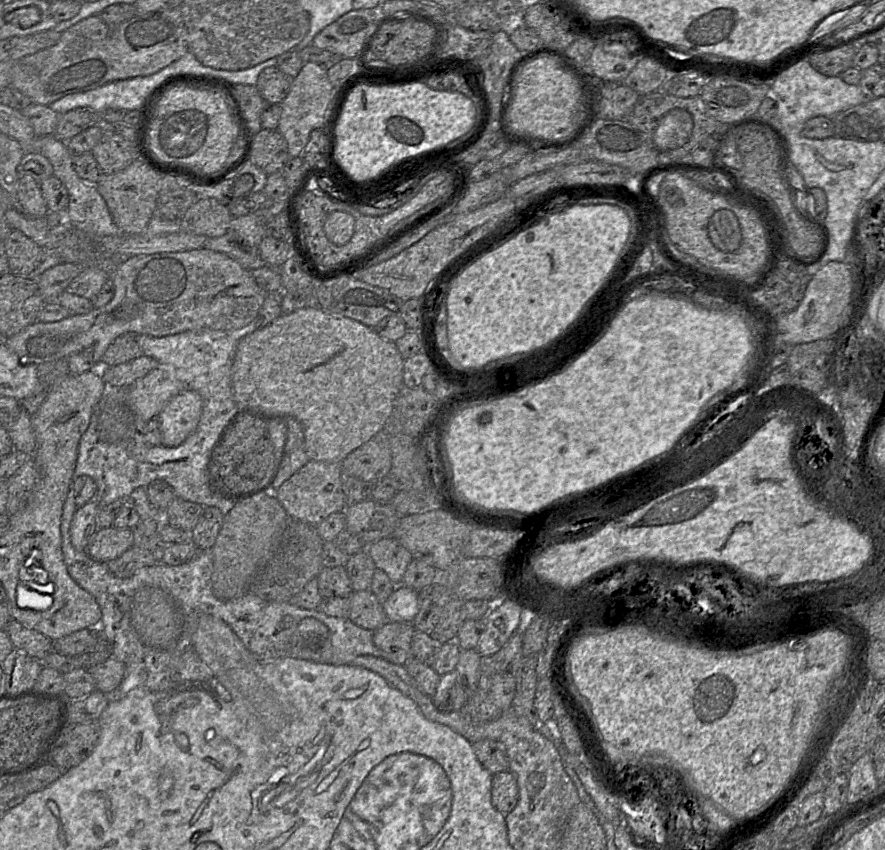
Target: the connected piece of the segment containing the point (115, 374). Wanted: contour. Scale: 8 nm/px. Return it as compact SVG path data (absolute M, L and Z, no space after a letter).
M141 356L134 360L110 367L101 367L101 377L107 386L128 387L145 377L160 364L157 360Z

